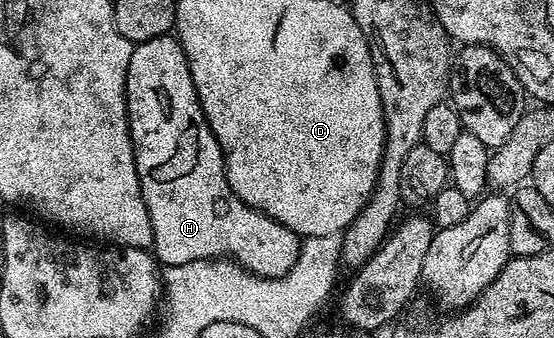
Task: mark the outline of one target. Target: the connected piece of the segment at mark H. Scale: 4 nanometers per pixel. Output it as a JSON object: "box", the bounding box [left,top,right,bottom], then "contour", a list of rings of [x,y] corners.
{"box":[126,34,300,279],"contour":[[[173,34],[152,37],[152,41],[135,46],[132,61],[128,61],[126,116],[136,157],[136,173],[140,177],[144,205],[152,221],[153,250],[159,264],[175,267],[201,259],[229,257],[251,275],[261,275],[264,279],[280,279],[290,272],[298,260],[300,236],[252,209],[240,201],[236,193],[232,193],[226,180],[222,150],[202,112],[184,49]]]}

